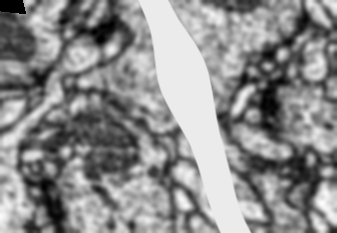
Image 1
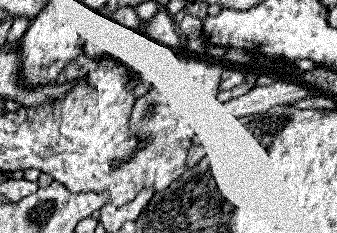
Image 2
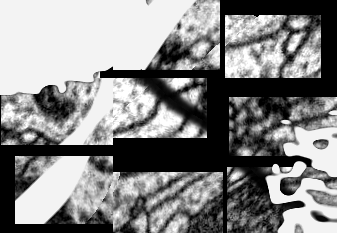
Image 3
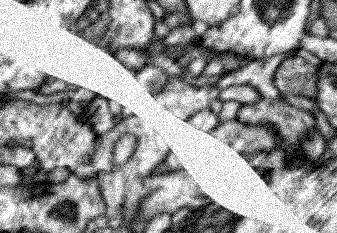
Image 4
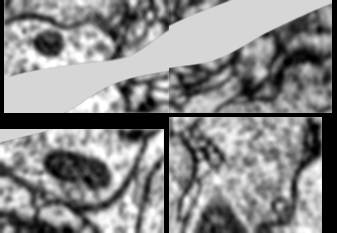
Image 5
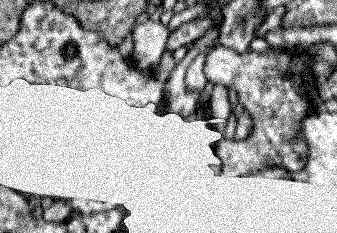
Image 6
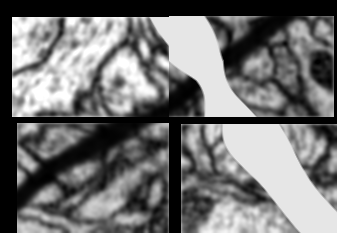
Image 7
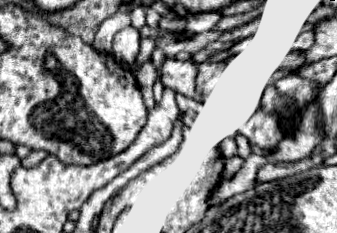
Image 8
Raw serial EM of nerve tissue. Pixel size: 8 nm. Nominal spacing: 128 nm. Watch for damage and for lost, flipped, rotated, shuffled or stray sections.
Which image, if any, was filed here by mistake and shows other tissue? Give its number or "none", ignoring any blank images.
1

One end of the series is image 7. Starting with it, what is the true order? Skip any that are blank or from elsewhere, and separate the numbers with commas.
7, 4, 2, 3, 8, 6, 5

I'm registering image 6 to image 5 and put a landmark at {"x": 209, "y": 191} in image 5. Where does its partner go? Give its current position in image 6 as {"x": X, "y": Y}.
{"x": 227, "y": 169}

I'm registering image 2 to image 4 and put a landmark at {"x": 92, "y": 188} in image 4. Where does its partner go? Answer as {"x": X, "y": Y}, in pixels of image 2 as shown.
{"x": 81, "y": 187}

